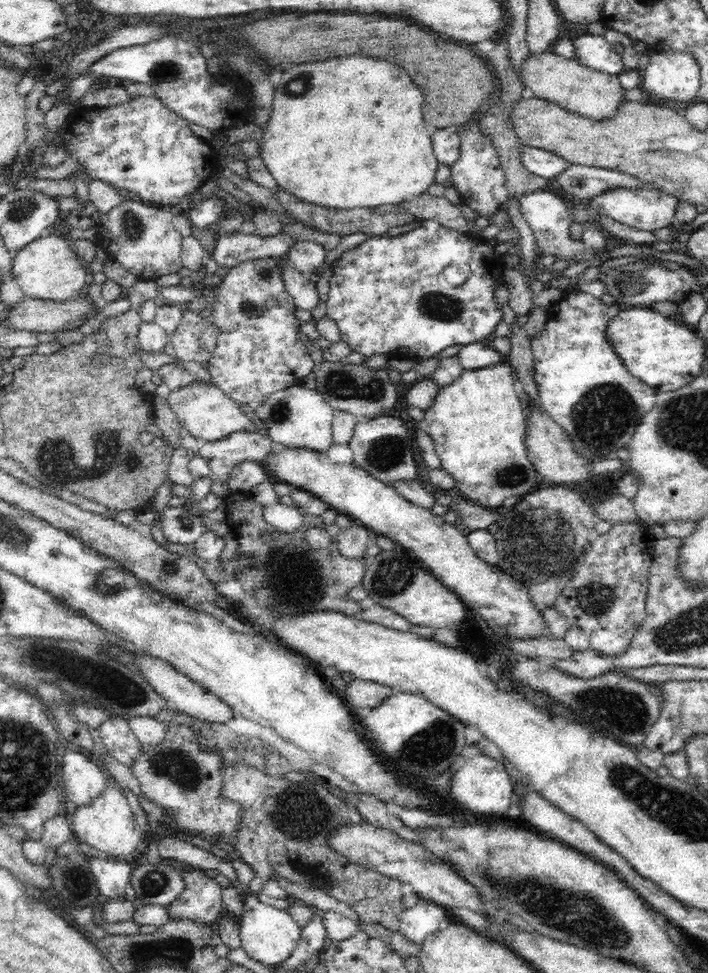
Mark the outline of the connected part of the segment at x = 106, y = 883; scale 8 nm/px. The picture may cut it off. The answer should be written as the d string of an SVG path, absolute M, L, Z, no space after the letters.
M91 858L91 870L98 883L99 894L107 900L120 896L130 883L134 863L114 858Z

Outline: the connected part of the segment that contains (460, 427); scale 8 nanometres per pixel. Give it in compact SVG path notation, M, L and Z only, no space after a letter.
M506 359L487 368L463 370L454 384L437 392L434 404L425 410L424 418L417 422L418 427L433 438L442 469L453 477L453 493L484 508L494 510L509 496L521 497L540 484L541 477L528 459L525 443L527 410L521 406L519 391L512 366Z

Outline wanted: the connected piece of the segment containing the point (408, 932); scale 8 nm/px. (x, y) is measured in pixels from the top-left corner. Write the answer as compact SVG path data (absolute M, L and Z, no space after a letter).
M420 898L415 906L400 913L399 932L406 939L423 945L430 933L446 928L452 919L444 906Z

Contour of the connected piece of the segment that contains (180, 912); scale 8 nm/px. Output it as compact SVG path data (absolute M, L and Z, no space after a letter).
M180 867L186 887L180 896L169 904L169 920L189 918L200 924L215 925L216 920L225 913L223 909L222 888L214 878L204 871L192 867Z

